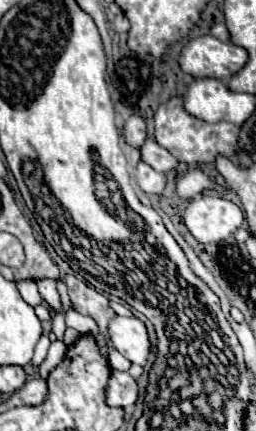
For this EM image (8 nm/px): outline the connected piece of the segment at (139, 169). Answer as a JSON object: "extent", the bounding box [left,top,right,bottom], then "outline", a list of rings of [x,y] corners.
{"extent":[136,162,166,196],"outline":[[[138,162],[138,166],[136,166],[136,182],[138,182],[140,190],[150,194],[150,196],[152,194],[162,194],[164,186],[166,186],[166,174],[156,172],[154,168],[150,168],[144,162]]]}

